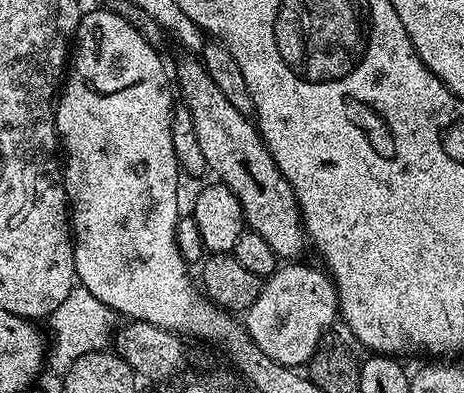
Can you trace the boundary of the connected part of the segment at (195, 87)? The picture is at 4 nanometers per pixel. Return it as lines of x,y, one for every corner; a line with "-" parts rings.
185,57
177,67
175,83
181,86
183,106
191,113
194,121
195,135
199,141
206,165
216,178
228,185
231,193
239,197
239,205
243,205
245,222
248,230
259,233
271,249
275,249
278,260
293,261
304,247
307,247
305,227
301,223
301,210
297,208
297,198
283,173
279,173
279,165
271,157
271,153
261,140
256,126
223,97
223,89
215,85
209,76
204,62
197,57

